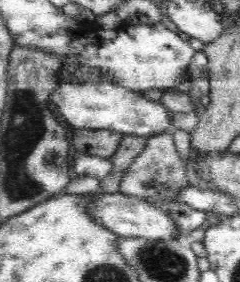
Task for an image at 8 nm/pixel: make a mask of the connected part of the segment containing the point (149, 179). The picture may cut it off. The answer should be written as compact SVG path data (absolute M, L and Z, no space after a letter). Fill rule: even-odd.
M173 132L159 133L157 136L147 137L145 148L135 157L131 166L124 172L123 180L119 183L121 193L145 199L145 201L163 206L167 201L180 202L178 192L189 185L185 179L185 163L173 143ZM151 166L157 166L157 172ZM155 172L155 173L153 173Z

